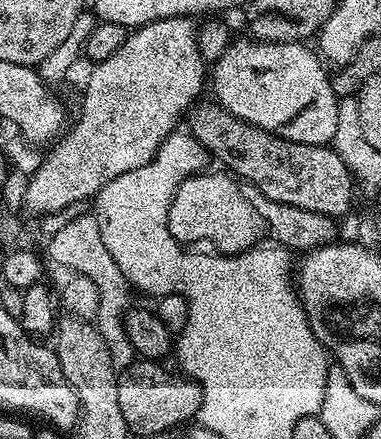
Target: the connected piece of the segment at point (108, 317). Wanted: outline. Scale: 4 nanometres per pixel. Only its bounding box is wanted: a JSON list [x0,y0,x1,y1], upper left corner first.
[48,216,136,372]

